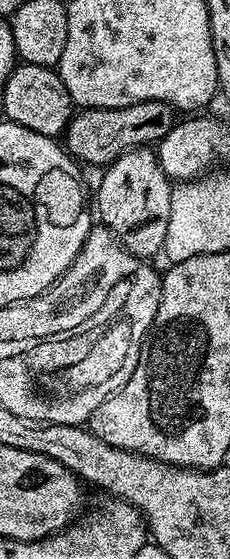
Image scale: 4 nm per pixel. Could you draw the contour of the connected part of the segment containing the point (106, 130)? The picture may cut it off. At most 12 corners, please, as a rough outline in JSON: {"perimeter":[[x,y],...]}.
{"perimeter":[[161,100],[85,108],[62,133],[77,161],[107,166],[170,134]]}

